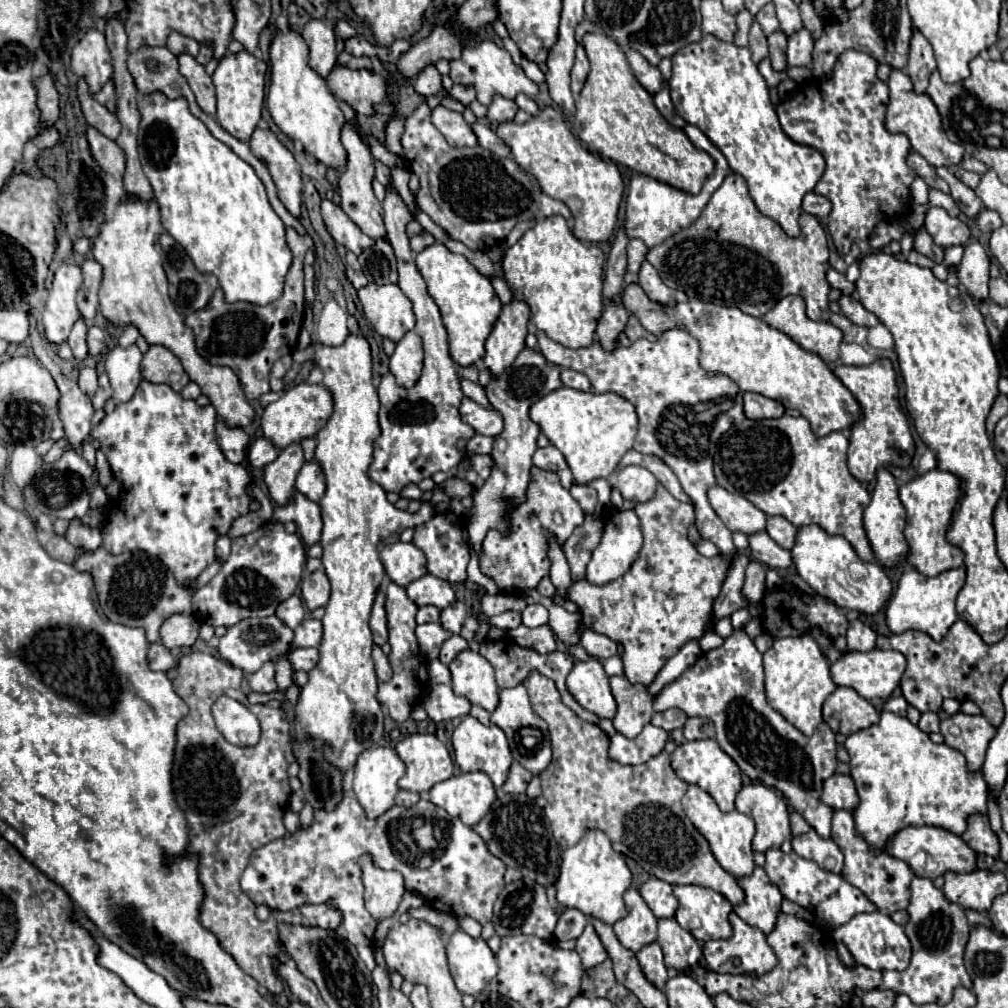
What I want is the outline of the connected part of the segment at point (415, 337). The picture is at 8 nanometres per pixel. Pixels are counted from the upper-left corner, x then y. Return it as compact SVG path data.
M407 331L389 357L389 371L395 375L399 387L413 387L423 369L423 345L417 331Z

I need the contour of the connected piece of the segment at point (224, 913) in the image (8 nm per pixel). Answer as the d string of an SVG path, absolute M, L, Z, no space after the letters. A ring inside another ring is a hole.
M187 653L179 659L177 665L177 679L173 681L175 693L187 703L189 713L187 717L183 717L177 725L177 745L175 745L175 763L173 763L173 789L175 789L175 797L179 807L185 811L187 823L191 827L191 843L189 843L189 851L197 853L199 859L199 881L205 887L205 899L201 905L201 913L199 913L199 921L213 931L219 941L221 947L233 955L233 959L237 961L237 965L251 975L261 987L265 987L269 993L277 995L283 991L283 981L277 975L277 965L279 959L277 955L283 949L281 937L279 937L279 925L281 923L291 923L291 925L303 925L303 927L321 927L321 929L337 929L341 923L341 911L333 909L329 903L323 905L303 905L297 907L293 911L271 911L271 917L267 921L259 921L255 915L255 903L241 891L239 887L239 879L243 869L249 863L251 853L265 845L271 843L273 839L279 837L289 837L289 831L283 825L283 815L287 811L287 799L291 795L291 787L289 787L289 777L287 777L287 765L295 761L289 741L291 741L291 727L285 719L283 709L271 709L267 705L251 705L247 701L247 695L241 689L241 681L243 681L243 671L239 667L233 667L231 663L217 659L213 655L207 653ZM227 695L233 697L235 701L239 701L241 705L247 705L247 709L251 713L255 713L255 717L261 723L261 739L257 745L253 747L237 747L231 745L219 731L215 725L215 719L211 715L211 705L217 701L217 697Z

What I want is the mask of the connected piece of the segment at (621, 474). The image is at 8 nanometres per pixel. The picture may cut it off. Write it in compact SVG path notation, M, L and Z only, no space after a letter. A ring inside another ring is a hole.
M627 465L617 469L615 487L621 491L623 499L631 501L649 501L655 493L657 479L651 471L639 465Z

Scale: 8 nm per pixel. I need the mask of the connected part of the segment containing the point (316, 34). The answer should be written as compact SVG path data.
M311 19L305 25L305 29L301 31L301 35L309 45L309 55L311 55L309 65L311 65L311 69L317 71L323 79L327 79L331 69L337 65L333 27L327 25L325 21Z

